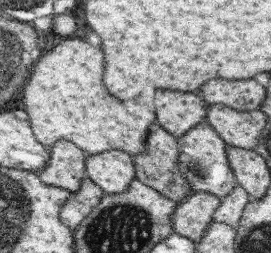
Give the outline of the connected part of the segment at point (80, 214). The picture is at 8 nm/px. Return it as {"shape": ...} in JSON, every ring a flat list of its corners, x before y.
{"shape":[[88,176,84,177,80,188,71,193,60,209,60,220,71,229,76,228,92,209,100,204,105,192]]}

